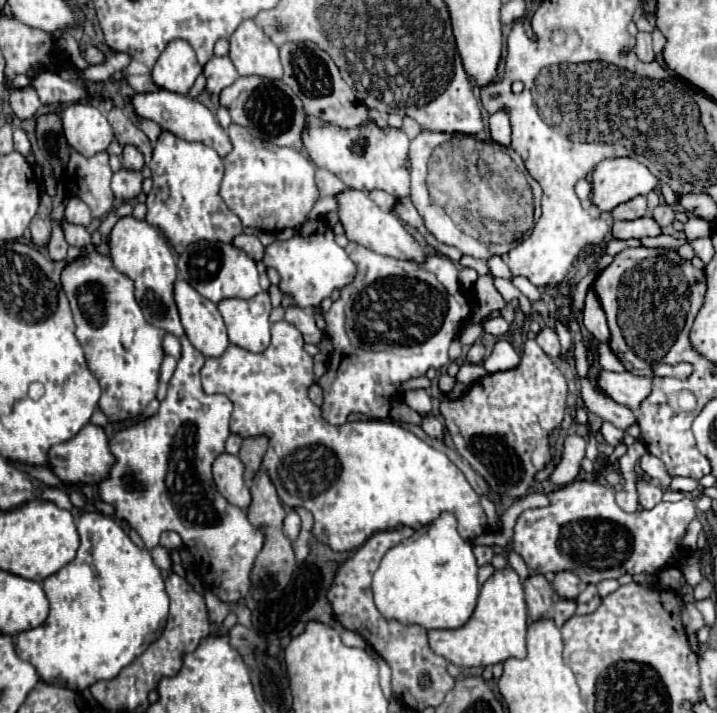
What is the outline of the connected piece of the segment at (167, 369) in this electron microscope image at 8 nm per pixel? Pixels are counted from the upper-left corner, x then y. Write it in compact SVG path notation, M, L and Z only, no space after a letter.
M165 355L165 359L163 359L163 365L161 365L159 391L157 391L157 399L159 399L159 401L163 401L163 397L165 397L165 391L167 391L167 383L169 383L169 379L171 379L173 371L175 371L175 365L177 365L177 361L175 361L171 355Z

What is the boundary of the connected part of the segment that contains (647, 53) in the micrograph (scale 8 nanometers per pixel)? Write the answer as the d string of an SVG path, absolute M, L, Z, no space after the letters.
M639 33L633 51L641 61L653 61L655 55L653 55L653 49L651 49L651 33Z

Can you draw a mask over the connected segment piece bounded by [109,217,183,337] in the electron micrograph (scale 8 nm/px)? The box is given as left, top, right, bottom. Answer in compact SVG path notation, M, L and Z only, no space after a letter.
M123 217L111 231L109 249L115 269L135 283L135 299L141 305L145 319L153 327L159 327L165 333L173 333L175 337L181 337L183 325L179 321L179 313L173 301L173 283L177 279L175 255L167 239L159 233L159 229L155 229L147 221L139 221L135 217Z

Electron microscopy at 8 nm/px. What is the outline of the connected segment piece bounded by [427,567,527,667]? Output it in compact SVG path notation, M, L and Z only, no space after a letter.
M511 567L497 569L481 587L477 607L469 621L459 629L431 629L427 631L429 647L457 667L487 667L509 657L523 659L527 631L527 605L521 579Z

